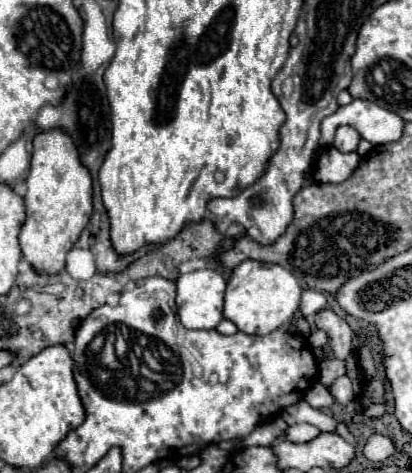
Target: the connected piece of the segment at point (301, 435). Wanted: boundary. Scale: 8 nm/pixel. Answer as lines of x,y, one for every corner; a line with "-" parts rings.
298,423
298,425
290,425
286,431
286,439
292,443
308,443
312,439
316,439
316,435
320,435
320,431
314,425
308,423

